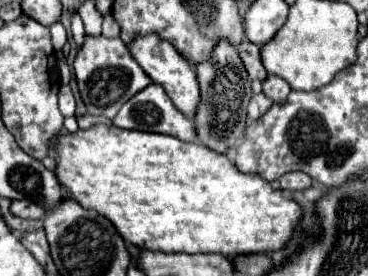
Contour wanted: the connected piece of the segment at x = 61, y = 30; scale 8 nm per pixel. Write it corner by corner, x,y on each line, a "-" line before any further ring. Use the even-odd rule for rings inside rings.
56,22
50,26
50,34
52,34
52,44
56,54
62,50
62,46
66,44
66,28
62,26
62,22

